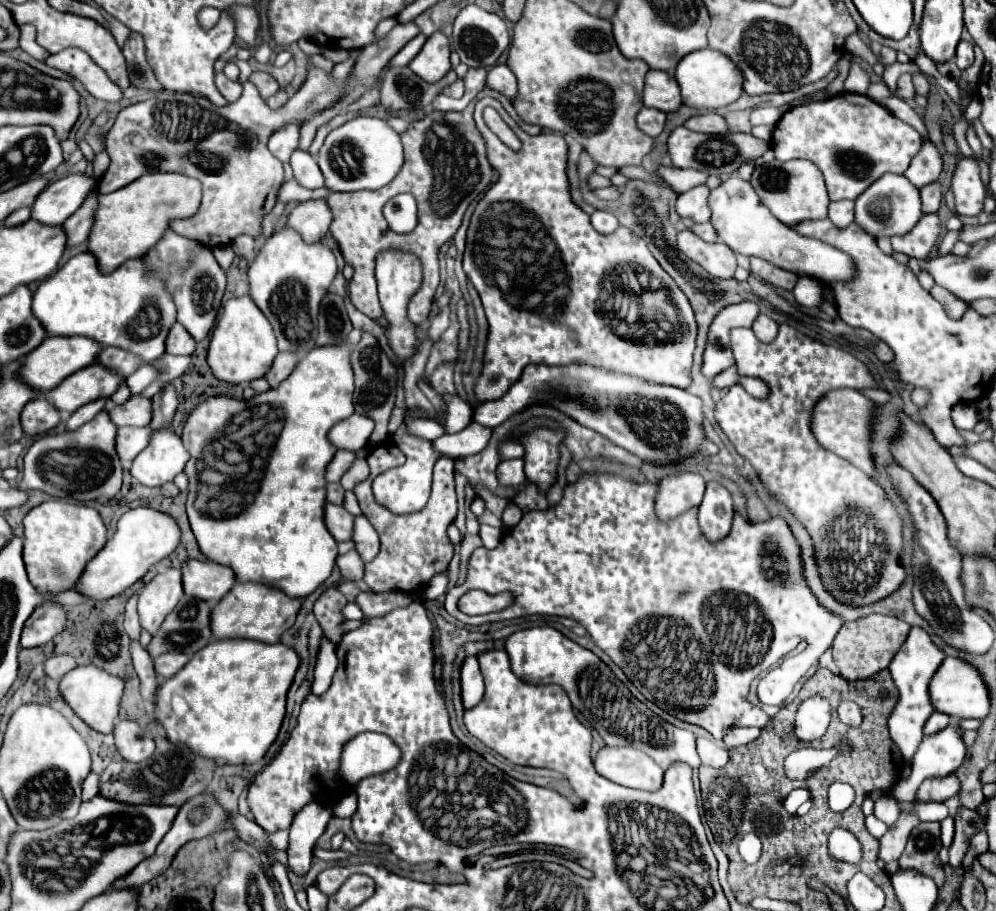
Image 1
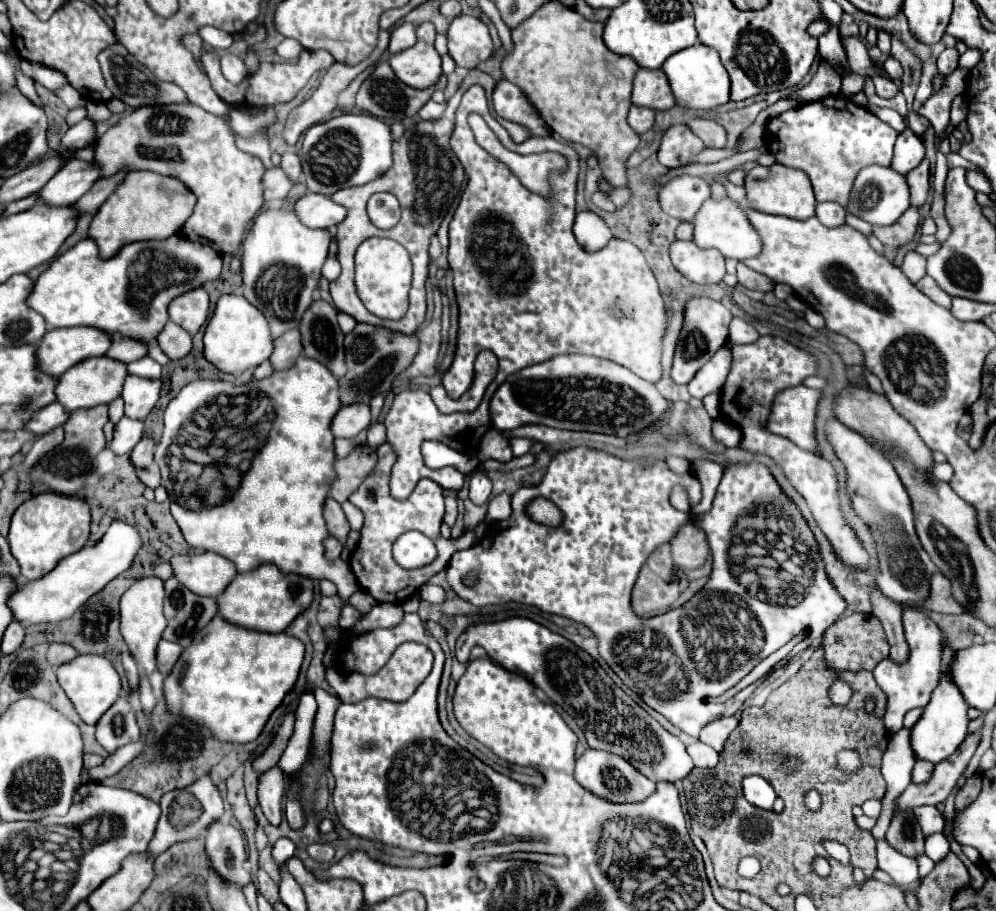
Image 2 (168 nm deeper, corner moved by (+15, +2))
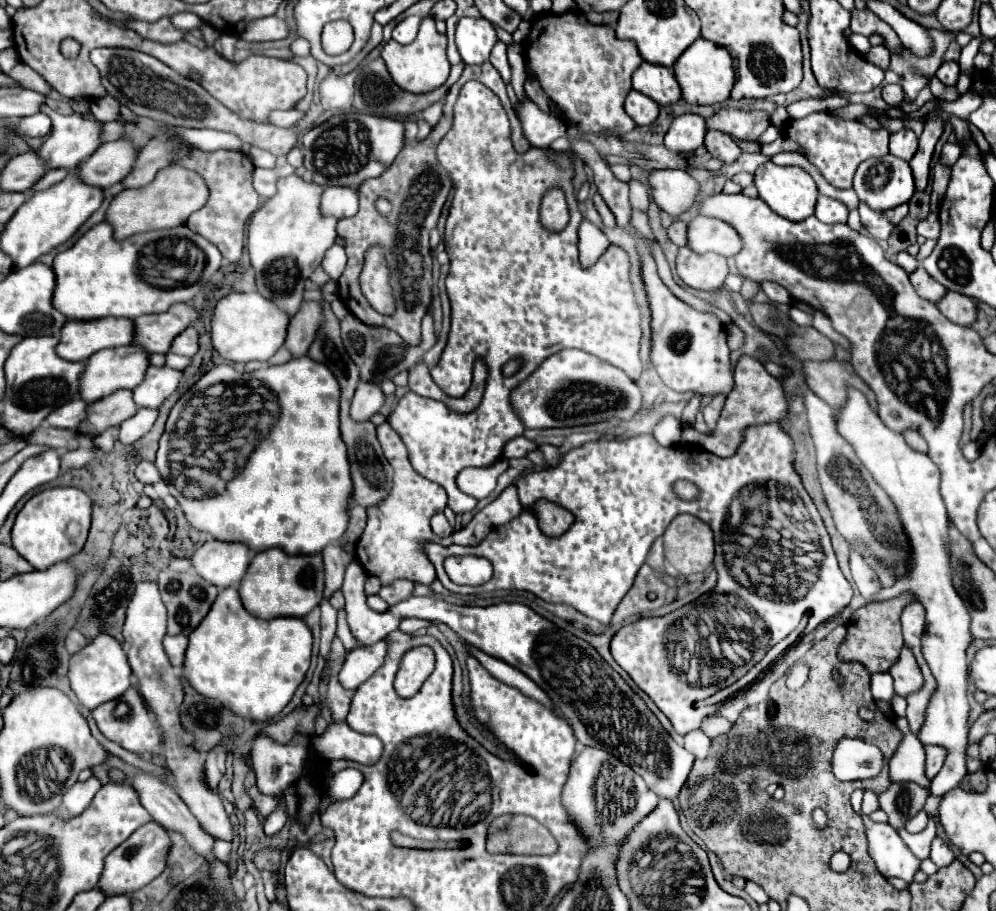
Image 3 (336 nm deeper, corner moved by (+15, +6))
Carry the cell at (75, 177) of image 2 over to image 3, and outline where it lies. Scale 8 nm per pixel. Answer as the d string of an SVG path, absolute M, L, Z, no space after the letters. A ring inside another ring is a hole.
M116 140L102 144L102 148L98 148L78 168L80 176L88 180L88 184L108 188L116 182L122 182L124 176L132 172L134 162L136 162L134 144L128 140Z

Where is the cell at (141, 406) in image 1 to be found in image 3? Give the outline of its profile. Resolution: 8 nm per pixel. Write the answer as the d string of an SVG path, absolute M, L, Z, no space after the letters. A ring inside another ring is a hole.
M150 366L144 382L132 390L134 402L146 408L160 408L162 402L176 392L180 378L182 378L180 370L168 366Z

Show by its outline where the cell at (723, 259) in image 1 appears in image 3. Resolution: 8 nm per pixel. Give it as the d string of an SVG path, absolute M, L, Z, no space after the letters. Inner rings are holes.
M688 246L680 248L678 252L676 270L684 284L696 290L718 290L724 286L724 280L728 276L724 256L714 252L696 254Z

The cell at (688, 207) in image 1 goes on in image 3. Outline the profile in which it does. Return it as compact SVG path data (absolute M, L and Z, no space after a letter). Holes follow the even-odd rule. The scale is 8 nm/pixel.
M652 170L650 188L654 202L668 214L680 216L698 196L698 182L686 170Z

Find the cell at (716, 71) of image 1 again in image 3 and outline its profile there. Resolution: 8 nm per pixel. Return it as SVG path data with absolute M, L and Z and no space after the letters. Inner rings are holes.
M698 38L674 64L676 80L682 88L682 98L688 104L720 104L730 98L730 90L736 80L736 72L732 66L732 56L726 48Z

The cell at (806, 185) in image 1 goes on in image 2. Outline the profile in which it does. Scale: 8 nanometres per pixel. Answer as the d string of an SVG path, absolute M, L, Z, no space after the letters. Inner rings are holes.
M782 164L772 166L754 166L744 180L746 202L748 208L756 208L768 214L780 214L796 220L804 220L814 216L816 198L812 196L812 184L808 184L808 176L804 172L796 172L796 168L784 168Z

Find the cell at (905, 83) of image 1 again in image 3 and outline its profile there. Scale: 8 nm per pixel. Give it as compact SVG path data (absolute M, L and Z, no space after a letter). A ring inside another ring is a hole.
M886 84L882 88L882 98L884 98L884 102L888 106L896 106L898 108L904 102L904 92L902 92L902 88L898 84Z

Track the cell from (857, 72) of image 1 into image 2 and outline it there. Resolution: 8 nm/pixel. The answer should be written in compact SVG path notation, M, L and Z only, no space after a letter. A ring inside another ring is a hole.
M830 26L830 30L826 34L822 34L818 38L820 42L820 56L830 62L830 66L840 74L840 76L846 76L850 74L850 66L848 66L848 60L846 60L846 52L842 48L842 42L840 42L840 34L836 30L836 26Z

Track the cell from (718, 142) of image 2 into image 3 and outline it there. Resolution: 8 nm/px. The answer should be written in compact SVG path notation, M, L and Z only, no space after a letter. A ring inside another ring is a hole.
M708 132L704 146L712 154L712 158L718 158L724 164L736 162L742 154L740 146L728 134L722 134L722 132Z

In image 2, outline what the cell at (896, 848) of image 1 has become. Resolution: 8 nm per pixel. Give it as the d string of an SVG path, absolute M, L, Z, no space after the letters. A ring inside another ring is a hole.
M980 732L966 736L966 740L960 744L960 748L950 758L942 760L940 764L936 764L934 774L926 784L920 784L920 786L910 784L896 798L892 814L898 814L902 810L916 808L916 806L922 806L922 804L936 806L936 804L944 802L946 796L956 788L956 782L962 776L964 768L968 766L972 754L976 752L978 742L980 742Z

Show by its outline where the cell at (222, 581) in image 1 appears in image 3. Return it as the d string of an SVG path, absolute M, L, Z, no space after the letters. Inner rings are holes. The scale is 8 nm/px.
M204 542L192 558L194 570L218 588L238 586L250 564L250 548L240 542Z

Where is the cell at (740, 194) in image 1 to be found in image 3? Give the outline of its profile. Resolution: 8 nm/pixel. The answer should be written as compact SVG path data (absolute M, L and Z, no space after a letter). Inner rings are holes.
M696 216L688 222L688 248L696 254L716 252L728 258L740 252L742 240L730 224L708 216Z

